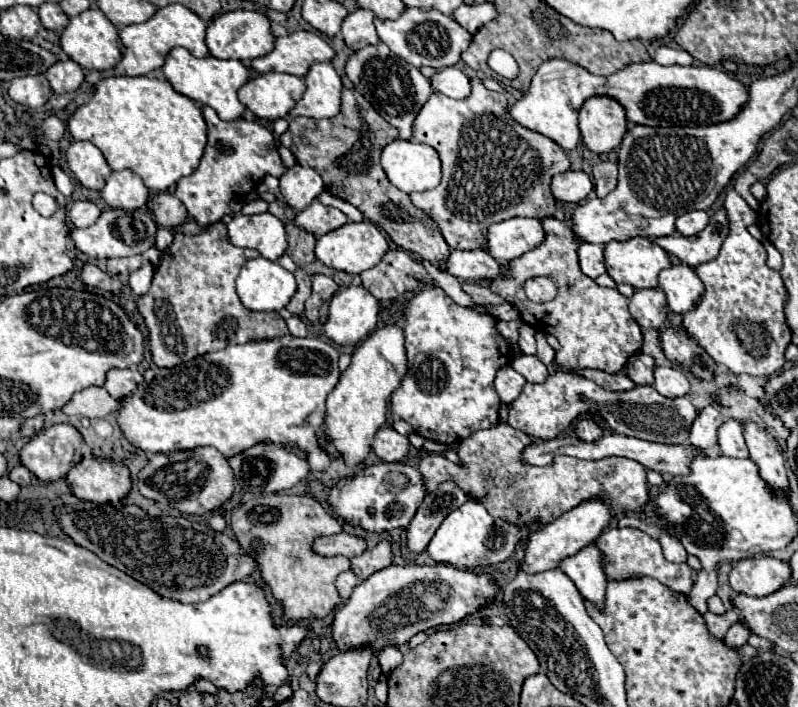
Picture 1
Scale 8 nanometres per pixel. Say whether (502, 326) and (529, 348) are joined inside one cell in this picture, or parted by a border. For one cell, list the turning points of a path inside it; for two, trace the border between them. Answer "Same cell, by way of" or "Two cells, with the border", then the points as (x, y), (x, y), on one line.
Two cells, with the border (522, 323), (519, 330), (520, 336), (519, 340), (517, 340), (517, 346), (519, 346), (519, 350), (521, 350), (521, 354), (523, 355)

